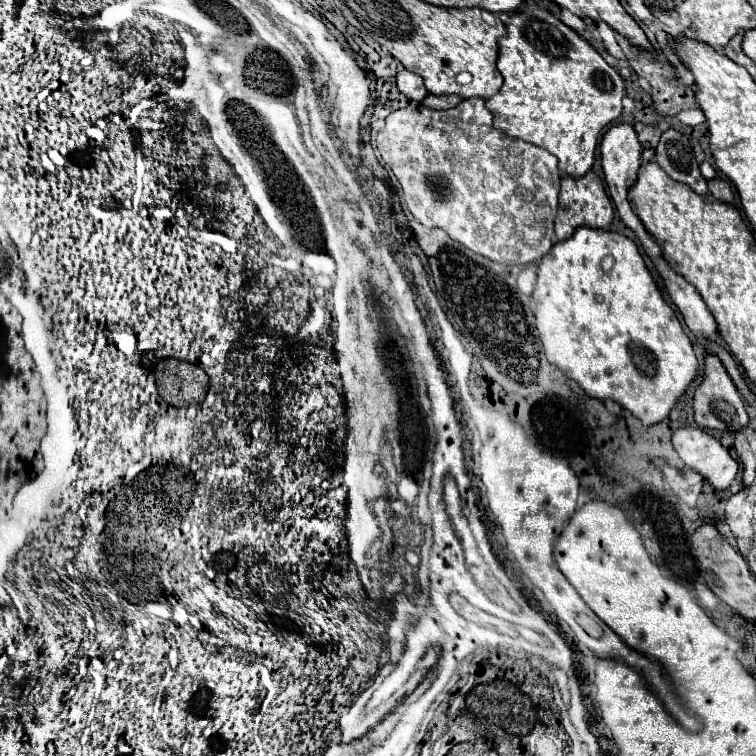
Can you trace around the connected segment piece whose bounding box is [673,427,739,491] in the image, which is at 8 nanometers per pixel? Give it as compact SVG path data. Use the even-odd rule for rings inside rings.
M699 427L677 429L673 433L673 447L685 465L701 473L719 491L727 489L739 471L739 463L729 451Z

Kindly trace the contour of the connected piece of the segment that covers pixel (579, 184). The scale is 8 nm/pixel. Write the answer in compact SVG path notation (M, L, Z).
M587 171L583 177L575 179L575 177L563 177L561 179L561 191L559 191L559 211L557 211L557 219L555 219L555 235L559 241L567 239L573 235L573 231L581 225L589 225L589 227L599 227L599 229L607 229L609 223L613 219L613 203L605 193L605 187L601 183L601 179L593 173Z

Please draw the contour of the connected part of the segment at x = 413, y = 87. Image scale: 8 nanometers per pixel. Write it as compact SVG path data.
M401 69L401 71L397 73L397 89L399 89L407 99L417 101L417 103L421 103L421 101L427 97L427 89L425 89L421 77L409 73L407 69Z

